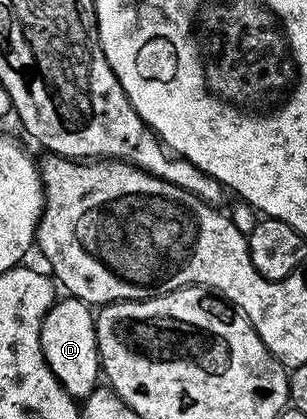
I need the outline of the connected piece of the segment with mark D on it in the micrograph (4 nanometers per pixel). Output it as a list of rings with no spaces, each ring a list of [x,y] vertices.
[[[72,297],[58,298],[45,314],[41,326],[41,348],[51,373],[55,373],[55,377],[65,386],[65,392],[74,400],[84,400],[98,386],[101,356],[97,354],[97,329],[90,304]]]

